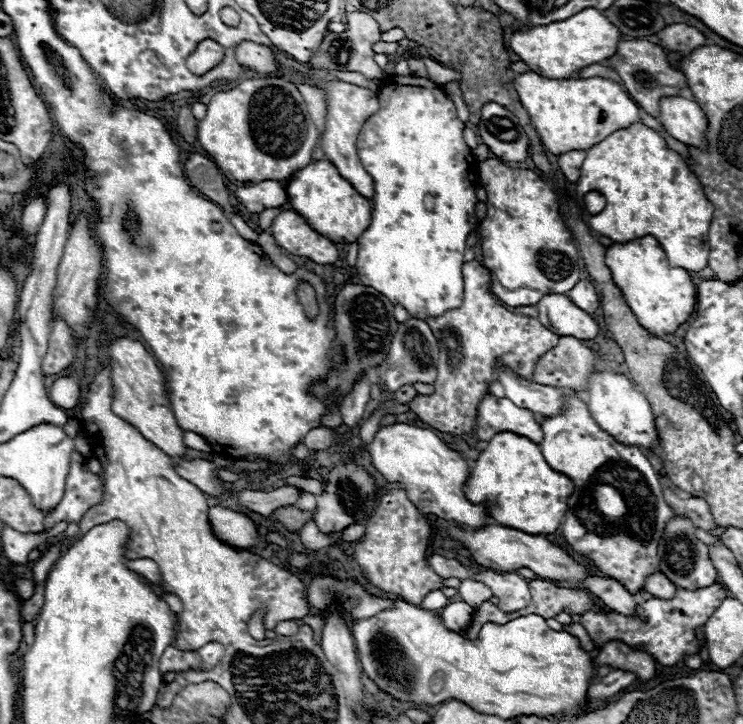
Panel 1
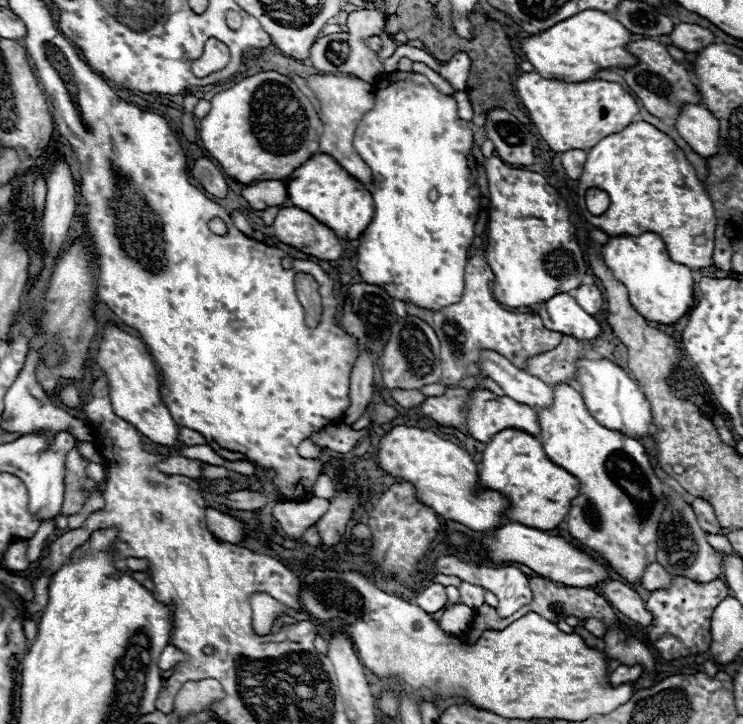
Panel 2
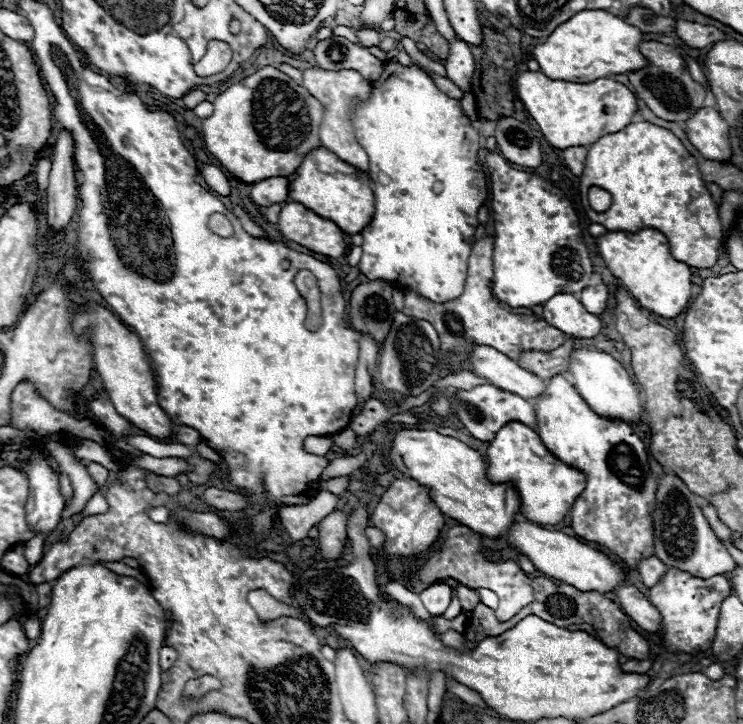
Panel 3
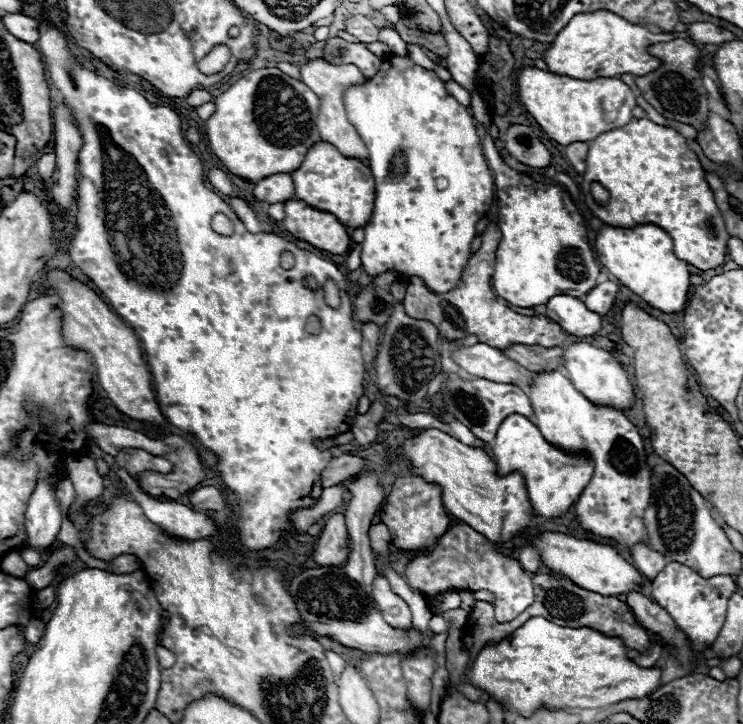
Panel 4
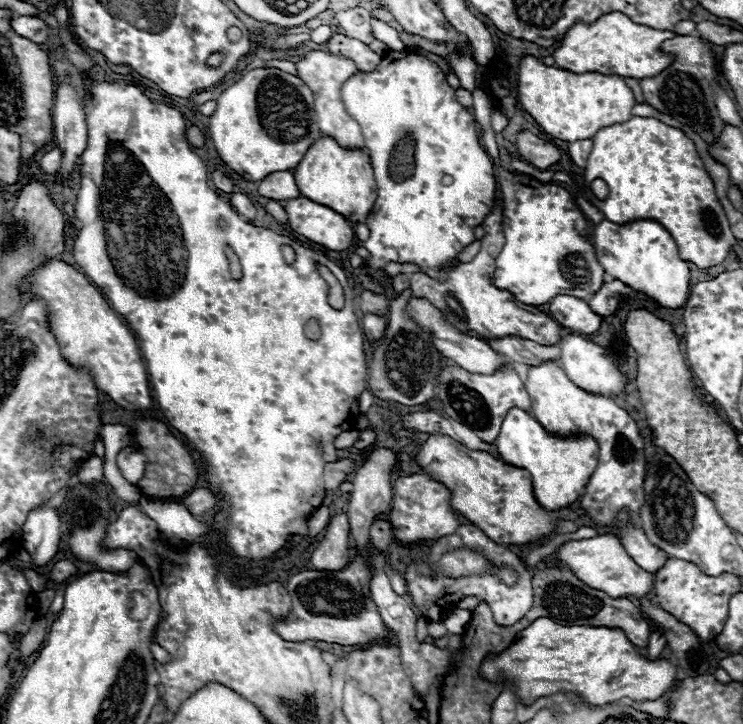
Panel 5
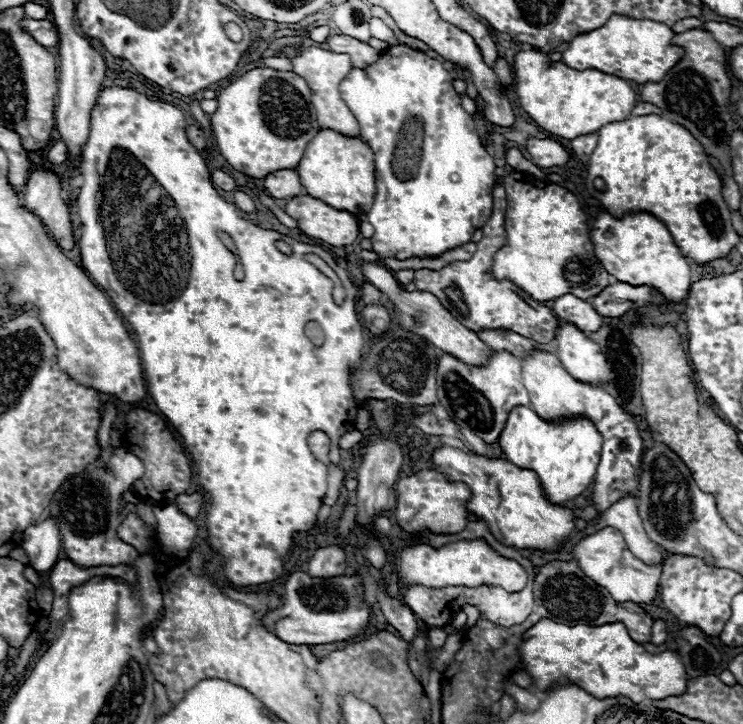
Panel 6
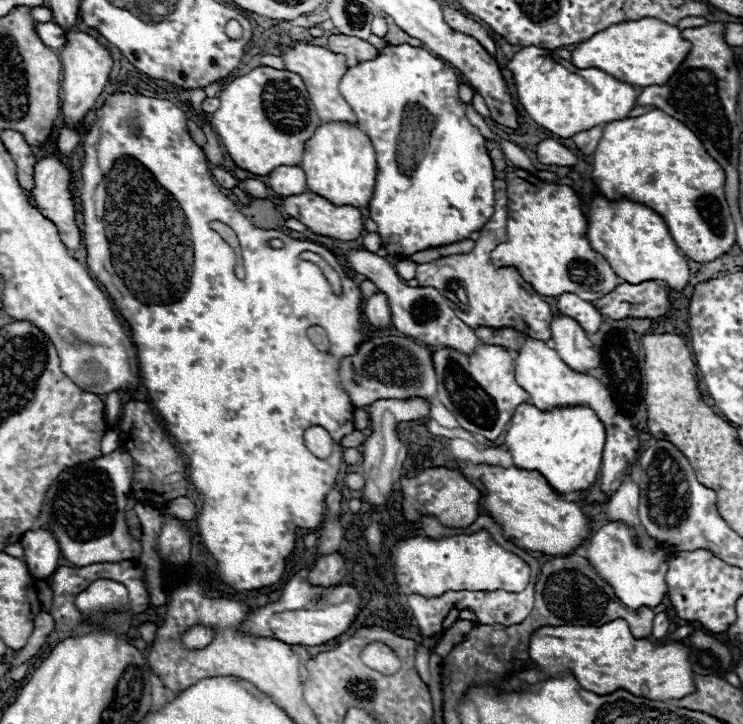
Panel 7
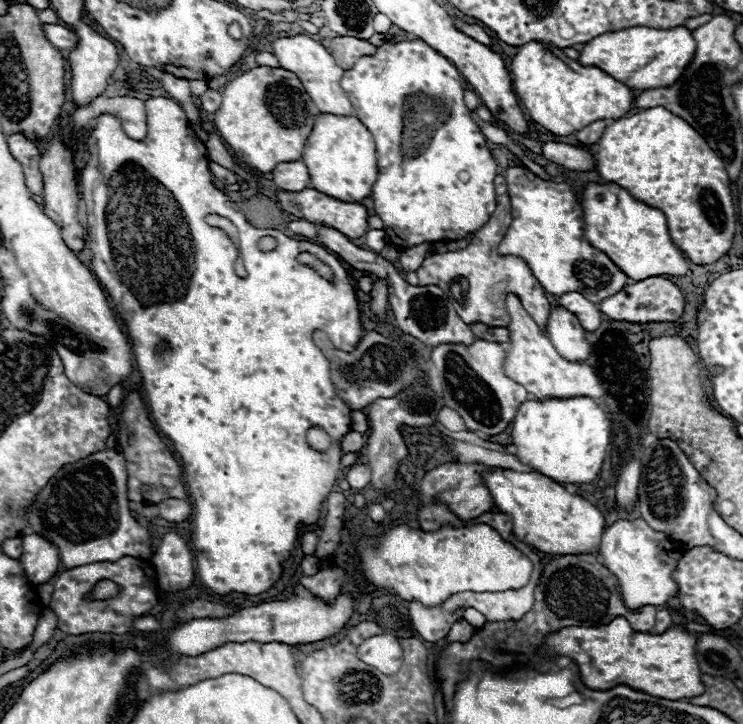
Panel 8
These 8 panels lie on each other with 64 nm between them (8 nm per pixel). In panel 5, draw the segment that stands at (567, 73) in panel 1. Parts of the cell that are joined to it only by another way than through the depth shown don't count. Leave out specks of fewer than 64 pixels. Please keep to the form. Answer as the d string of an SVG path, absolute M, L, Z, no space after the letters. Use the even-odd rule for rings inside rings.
M610 12L600 16L592 24L576 22L560 40L560 46L552 52L554 66L574 72L574 74L588 74L598 72L604 76L630 76L636 80L660 74L670 62L672 56L660 52L660 44L664 40L674 38L676 34L670 30L654 30L642 24L634 24L628 16L620 12Z

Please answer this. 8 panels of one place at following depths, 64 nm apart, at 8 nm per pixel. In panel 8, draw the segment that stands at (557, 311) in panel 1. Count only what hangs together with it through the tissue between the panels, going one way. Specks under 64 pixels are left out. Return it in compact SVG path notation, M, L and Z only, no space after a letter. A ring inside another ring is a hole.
M566 292L566 294L562 294L558 298L558 302L560 302L562 308L566 308L568 312L572 312L580 320L580 324L582 324L584 330L594 332L600 326L602 312L596 308L594 302L586 300L582 294L578 294L578 292Z

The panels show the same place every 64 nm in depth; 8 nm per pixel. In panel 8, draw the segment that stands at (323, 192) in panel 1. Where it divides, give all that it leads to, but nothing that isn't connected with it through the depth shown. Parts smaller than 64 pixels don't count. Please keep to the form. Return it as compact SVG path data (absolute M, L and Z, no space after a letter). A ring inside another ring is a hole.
M324 116L316 120L312 136L306 140L302 162L310 174L310 186L326 196L344 202L362 202L372 194L378 176L376 146L372 134L360 124L356 116Z

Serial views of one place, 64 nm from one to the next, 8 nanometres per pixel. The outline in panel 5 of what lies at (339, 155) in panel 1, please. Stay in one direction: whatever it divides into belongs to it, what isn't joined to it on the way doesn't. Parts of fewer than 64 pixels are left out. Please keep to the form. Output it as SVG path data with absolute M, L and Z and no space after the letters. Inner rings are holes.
M310 52L306 58L302 58L298 64L298 76L304 80L304 84L308 84L308 88L312 88L314 96L316 96L316 116L318 116L318 128L324 136L334 138L342 148L358 148L358 150L366 150L364 146L364 138L360 132L360 126L348 116L342 98L340 98L340 88L342 84L354 76L358 72L356 64L348 58L336 58L332 54L326 52Z

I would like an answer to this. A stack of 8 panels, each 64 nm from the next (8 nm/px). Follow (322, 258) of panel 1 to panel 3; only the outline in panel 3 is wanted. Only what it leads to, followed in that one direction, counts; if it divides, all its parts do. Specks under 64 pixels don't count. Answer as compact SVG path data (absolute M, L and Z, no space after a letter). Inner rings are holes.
M298 202L282 206L278 230L286 240L328 258L340 258L346 252L346 238L342 230L334 222L320 218Z

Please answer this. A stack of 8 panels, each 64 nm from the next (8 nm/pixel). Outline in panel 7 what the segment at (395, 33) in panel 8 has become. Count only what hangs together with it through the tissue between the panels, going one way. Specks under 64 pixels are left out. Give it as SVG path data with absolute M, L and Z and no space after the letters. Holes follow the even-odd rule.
M386 34L384 40L386 40L388 44L394 44L394 46L398 46L398 44L412 44L412 46L422 46L422 48L424 48L424 44L422 44L420 40L410 38L408 34Z

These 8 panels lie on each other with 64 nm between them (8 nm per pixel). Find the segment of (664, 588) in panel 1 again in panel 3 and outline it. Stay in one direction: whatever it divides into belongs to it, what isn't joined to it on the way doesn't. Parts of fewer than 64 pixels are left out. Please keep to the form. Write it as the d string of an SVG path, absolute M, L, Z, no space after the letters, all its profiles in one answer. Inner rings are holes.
M656 556L644 558L640 562L640 576L642 576L642 582L646 588L652 588L656 582L660 582L666 572L668 572L668 568Z

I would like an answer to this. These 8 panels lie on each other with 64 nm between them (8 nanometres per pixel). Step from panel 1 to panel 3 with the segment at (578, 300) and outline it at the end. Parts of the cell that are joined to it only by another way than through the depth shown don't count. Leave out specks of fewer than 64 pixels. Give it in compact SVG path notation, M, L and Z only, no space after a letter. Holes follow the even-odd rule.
M598 284L598 286L588 286L584 290L580 290L578 294L578 300L584 304L584 308L592 314L600 314L606 310L606 302L608 302L608 288L604 284Z

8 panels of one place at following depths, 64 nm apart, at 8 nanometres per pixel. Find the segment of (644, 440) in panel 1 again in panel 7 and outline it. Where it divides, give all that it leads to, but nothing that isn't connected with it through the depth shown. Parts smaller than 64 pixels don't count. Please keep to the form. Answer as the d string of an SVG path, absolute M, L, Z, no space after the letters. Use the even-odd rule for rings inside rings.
M554 316L552 322L552 340L558 356L572 368L574 372L592 374L602 366L602 360L594 348L594 344L586 338L584 330L576 320L568 316Z

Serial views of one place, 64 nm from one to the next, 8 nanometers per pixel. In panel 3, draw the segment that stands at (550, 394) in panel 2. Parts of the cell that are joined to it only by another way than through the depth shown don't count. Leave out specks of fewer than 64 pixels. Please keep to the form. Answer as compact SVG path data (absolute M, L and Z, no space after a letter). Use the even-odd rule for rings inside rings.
M480 346L472 352L468 362L472 364L476 376L488 378L494 386L512 392L524 400L536 400L546 392L544 380L520 368L514 360L510 360L496 348Z

